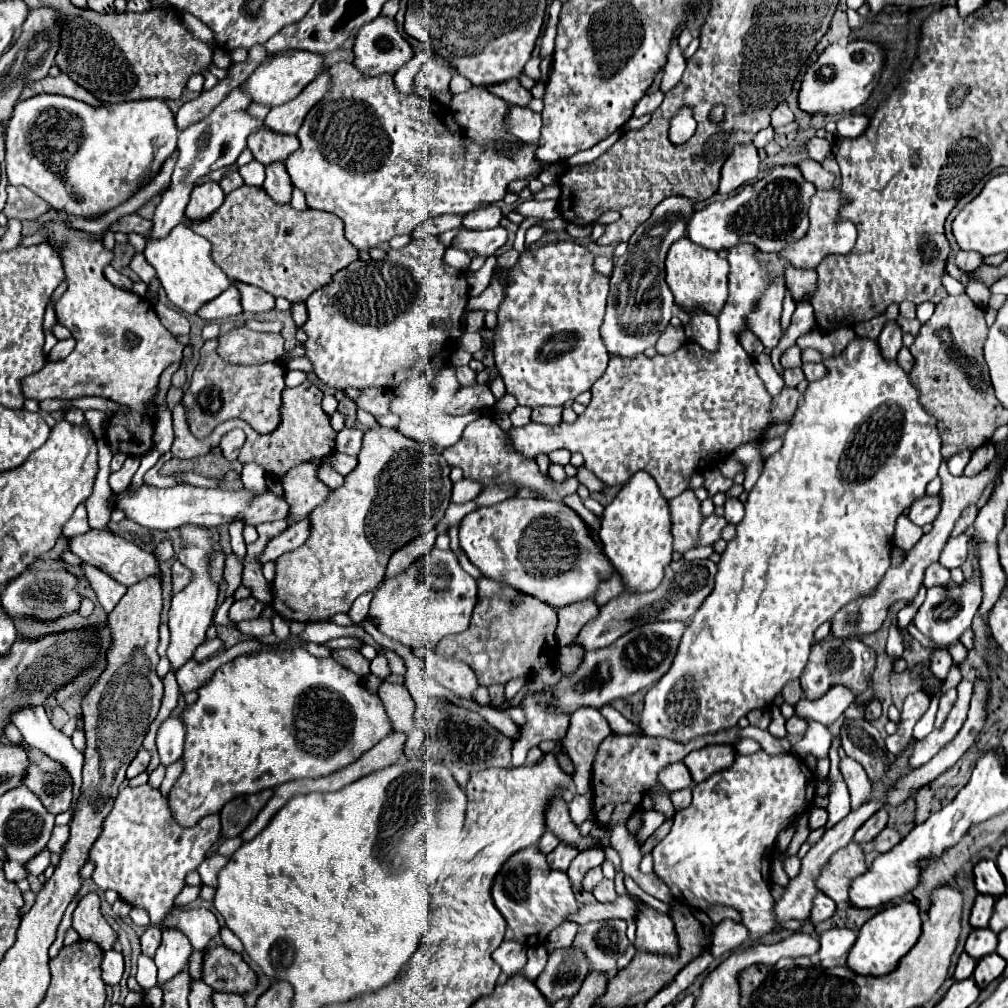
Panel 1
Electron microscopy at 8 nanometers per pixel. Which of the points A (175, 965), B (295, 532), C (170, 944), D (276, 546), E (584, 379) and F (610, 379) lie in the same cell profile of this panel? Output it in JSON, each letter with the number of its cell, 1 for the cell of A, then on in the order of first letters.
{"A":1,"B":2,"C":1,"D":2,"E":3,"F":4}

